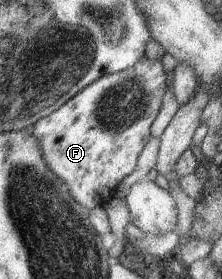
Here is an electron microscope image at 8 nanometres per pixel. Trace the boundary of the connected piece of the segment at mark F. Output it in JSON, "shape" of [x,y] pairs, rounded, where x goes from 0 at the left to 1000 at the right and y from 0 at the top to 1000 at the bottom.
{"shape":[[[644,197],[617,229],[545,258],[450,269],[293,366],[266,394],[185,423],[135,459],[140,477],[176,502],[221,609],[302,659],[329,710],[383,753],[428,738],[464,742],[523,695],[554,638],[608,609],[617,566],[685,487],[680,452],[725,401],[734,344],[761,301],[766,265],[743,254],[725,208],[671,215]]]}

